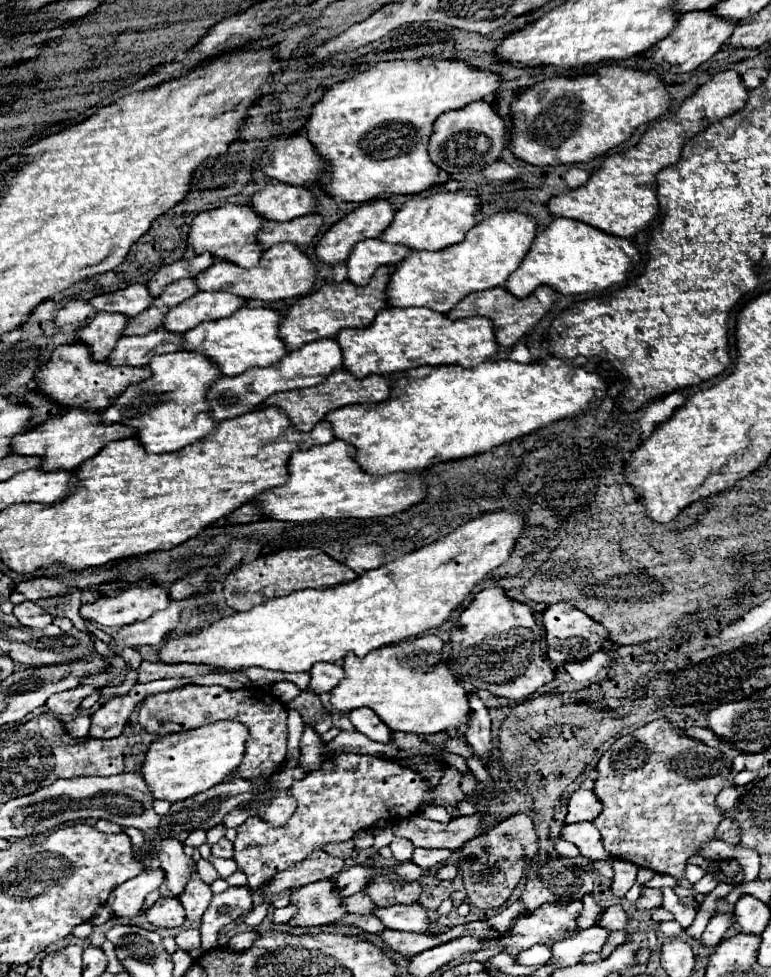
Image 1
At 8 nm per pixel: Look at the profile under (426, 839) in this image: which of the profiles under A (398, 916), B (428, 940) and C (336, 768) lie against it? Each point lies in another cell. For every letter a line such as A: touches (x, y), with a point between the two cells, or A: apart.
A: apart
B: apart
C: touches (405, 818)

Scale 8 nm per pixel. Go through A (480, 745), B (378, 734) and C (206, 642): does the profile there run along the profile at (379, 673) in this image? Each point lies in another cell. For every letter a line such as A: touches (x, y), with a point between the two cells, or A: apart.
A: touches (470, 708)
B: touches (372, 712)
C: touches (379, 647)

